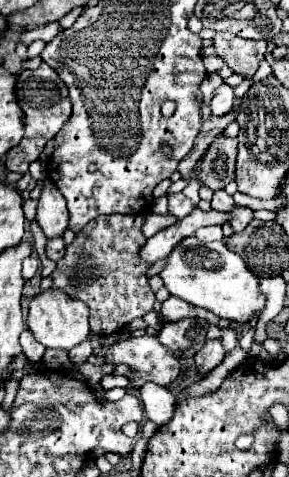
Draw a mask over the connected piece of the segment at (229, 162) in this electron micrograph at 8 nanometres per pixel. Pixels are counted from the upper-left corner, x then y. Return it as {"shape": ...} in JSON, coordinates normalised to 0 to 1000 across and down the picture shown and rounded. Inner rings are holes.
{"shape":[[[744,289],[737,302],[702,323],[696,348],[682,356],[661,356],[647,373],[612,377],[592,386],[585,407],[626,403],[661,377],[689,377],[696,390],[716,390],[730,398],[779,394],[799,377],[813,377],[813,327],[820,327],[820,294],[813,289]]]}

